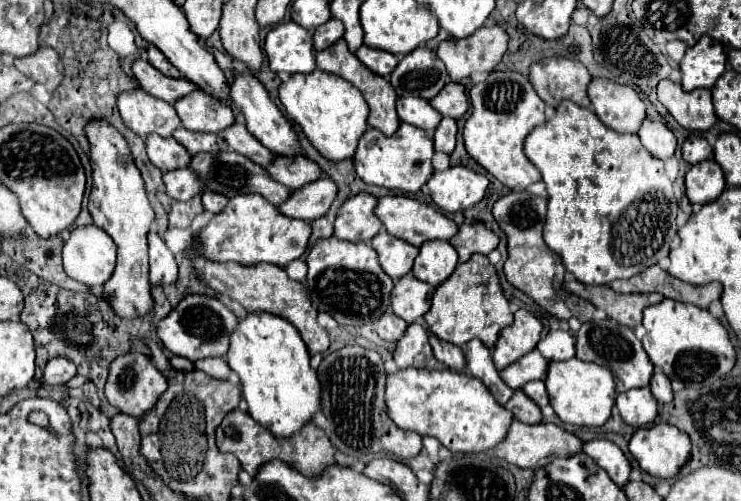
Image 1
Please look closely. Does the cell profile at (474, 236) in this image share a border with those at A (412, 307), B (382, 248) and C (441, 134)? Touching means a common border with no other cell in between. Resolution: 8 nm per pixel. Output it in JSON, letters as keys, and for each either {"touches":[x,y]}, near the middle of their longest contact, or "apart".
{"A":"apart","B":"apart","C":"apart"}

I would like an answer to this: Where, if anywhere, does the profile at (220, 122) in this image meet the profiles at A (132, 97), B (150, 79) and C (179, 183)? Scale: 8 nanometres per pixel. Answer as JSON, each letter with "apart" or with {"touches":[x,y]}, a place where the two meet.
{"A":{"touches":[177,113]},"B":{"touches":[184,95]},"C":"apart"}

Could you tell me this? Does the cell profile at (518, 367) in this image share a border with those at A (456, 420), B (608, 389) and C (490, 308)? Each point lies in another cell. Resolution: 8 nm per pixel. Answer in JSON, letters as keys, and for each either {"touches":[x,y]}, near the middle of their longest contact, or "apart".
{"A":"apart","B":{"touches":[547,370]},"C":"apart"}

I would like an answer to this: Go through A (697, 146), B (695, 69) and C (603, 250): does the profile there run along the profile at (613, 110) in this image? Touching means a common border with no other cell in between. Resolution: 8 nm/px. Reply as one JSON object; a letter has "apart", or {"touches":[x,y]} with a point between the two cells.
{"A":"apart","B":"apart","C":{"touches":[607,125]}}

